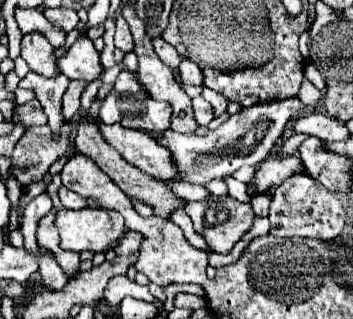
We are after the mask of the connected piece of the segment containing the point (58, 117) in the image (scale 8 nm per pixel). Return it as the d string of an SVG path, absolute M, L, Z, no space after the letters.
M32 71L18 84L20 88L35 91L35 97L39 99L41 107L45 109L45 113L49 117L47 125L51 127L51 131L59 131L59 127L65 123L63 115L61 115L61 97L63 97L67 85L69 85L69 79L63 73L59 73L57 77L51 77L51 79L40 79L40 75Z

